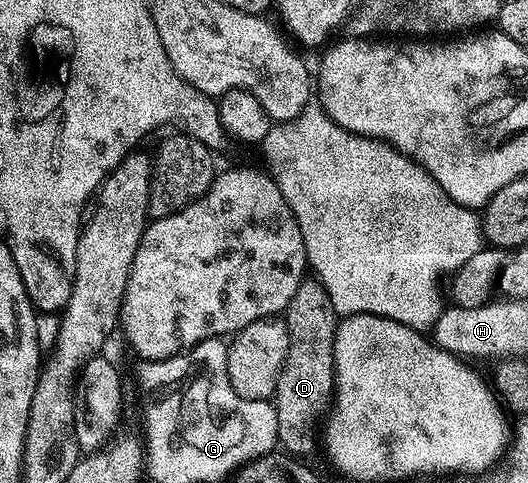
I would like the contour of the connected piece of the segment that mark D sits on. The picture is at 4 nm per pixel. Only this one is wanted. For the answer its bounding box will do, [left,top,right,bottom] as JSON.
[273,280,337,456]

